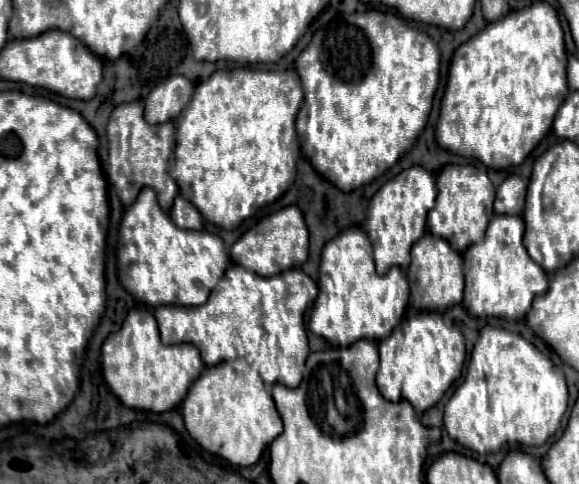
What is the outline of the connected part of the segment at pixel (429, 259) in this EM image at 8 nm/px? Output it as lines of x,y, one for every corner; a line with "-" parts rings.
426,233
412,247
412,263
408,269
408,283
412,291
412,303
424,311
446,311
452,305
462,301
464,291
464,273
462,273
462,257
456,253
446,239
434,237

